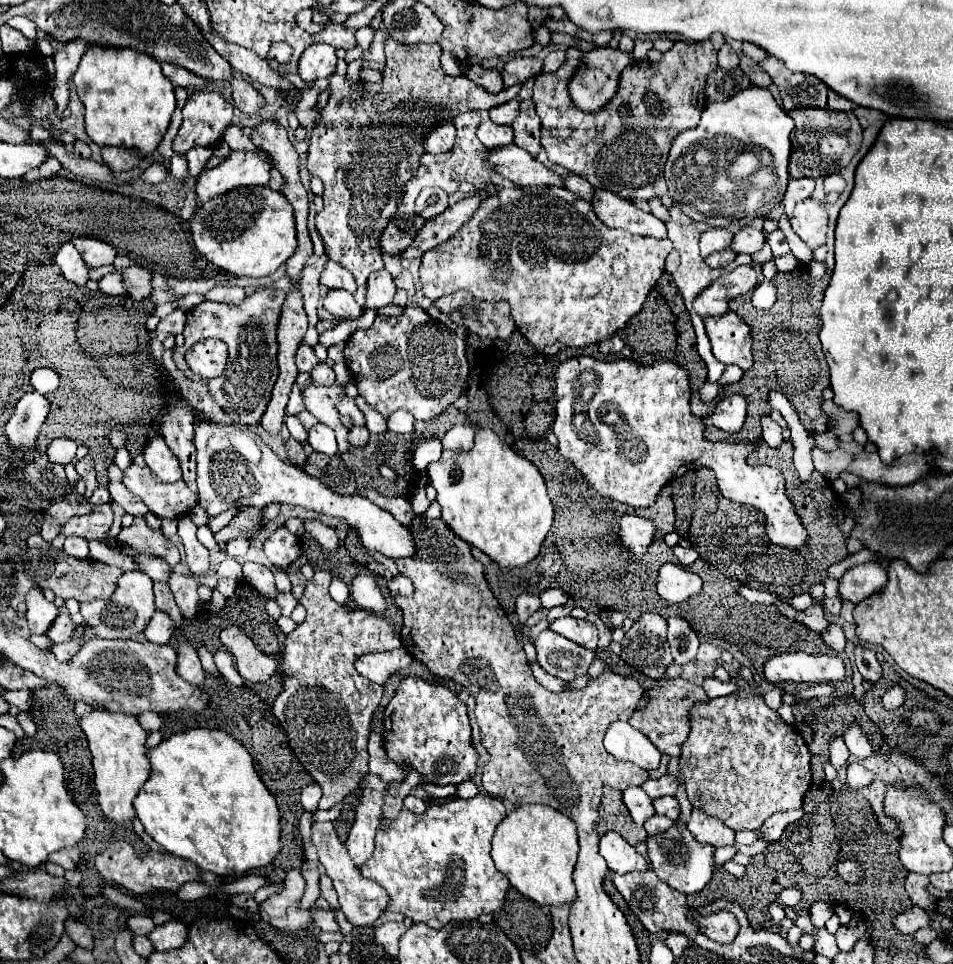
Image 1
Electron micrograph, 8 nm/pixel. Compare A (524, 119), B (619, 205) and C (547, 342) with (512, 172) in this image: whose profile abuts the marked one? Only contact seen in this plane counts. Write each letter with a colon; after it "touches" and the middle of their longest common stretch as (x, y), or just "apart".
A: touches (525, 149)
B: apart
C: touches (537, 185)

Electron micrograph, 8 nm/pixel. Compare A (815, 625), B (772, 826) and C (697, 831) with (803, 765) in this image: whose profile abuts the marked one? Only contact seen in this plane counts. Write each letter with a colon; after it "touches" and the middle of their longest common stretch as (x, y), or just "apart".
A: apart
B: touches (776, 813)
C: touches (715, 817)

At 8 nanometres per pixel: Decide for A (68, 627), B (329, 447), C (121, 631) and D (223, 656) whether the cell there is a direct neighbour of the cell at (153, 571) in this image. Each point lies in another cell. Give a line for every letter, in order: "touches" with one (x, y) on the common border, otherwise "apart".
A: apart
B: apart
C: touches (146, 574)
D: apart

